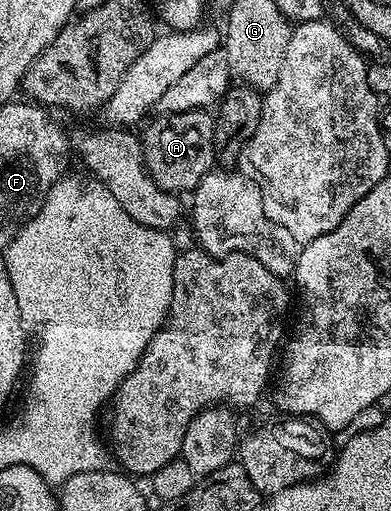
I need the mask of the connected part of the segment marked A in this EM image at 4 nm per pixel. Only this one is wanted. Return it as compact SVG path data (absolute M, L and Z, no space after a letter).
M207 110L160 113L158 117L152 117L146 123L147 131L142 131L141 134L143 159L147 170L155 183L170 194L183 196L186 190L187 193L194 192L199 181L217 162L214 117Z

